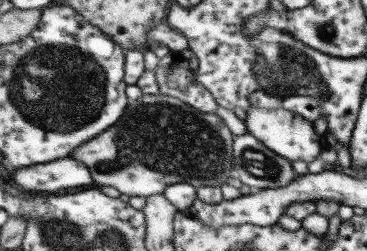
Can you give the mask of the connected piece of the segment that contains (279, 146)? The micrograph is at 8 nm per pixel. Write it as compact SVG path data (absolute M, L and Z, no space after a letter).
M252 107L248 110L248 118L246 118L245 122L248 125L248 131L252 135L258 137L260 141L281 156L290 158L292 162L298 161L298 159L307 163L316 161L326 147L325 136L318 133L318 129L316 129L312 120L308 120L306 116L300 113L284 108L266 109Z

